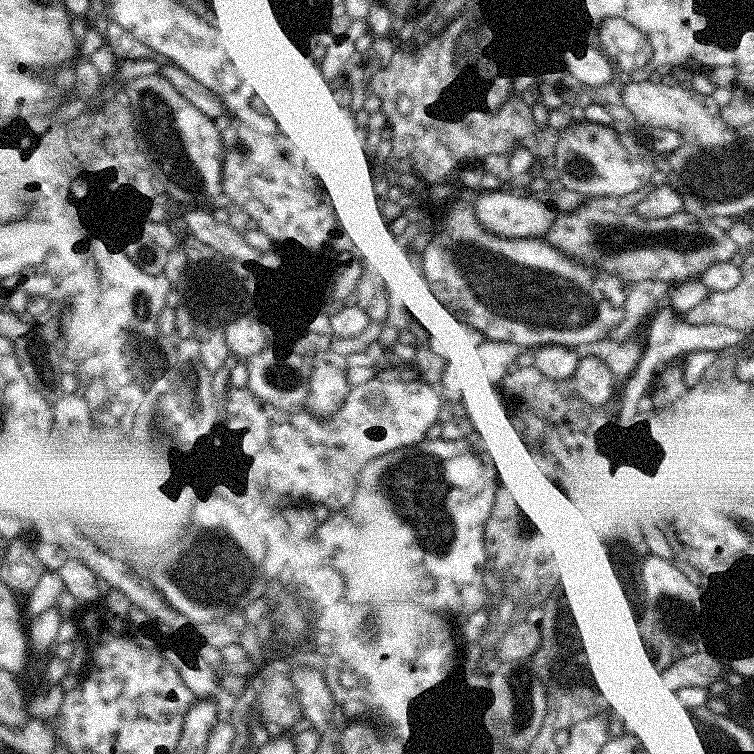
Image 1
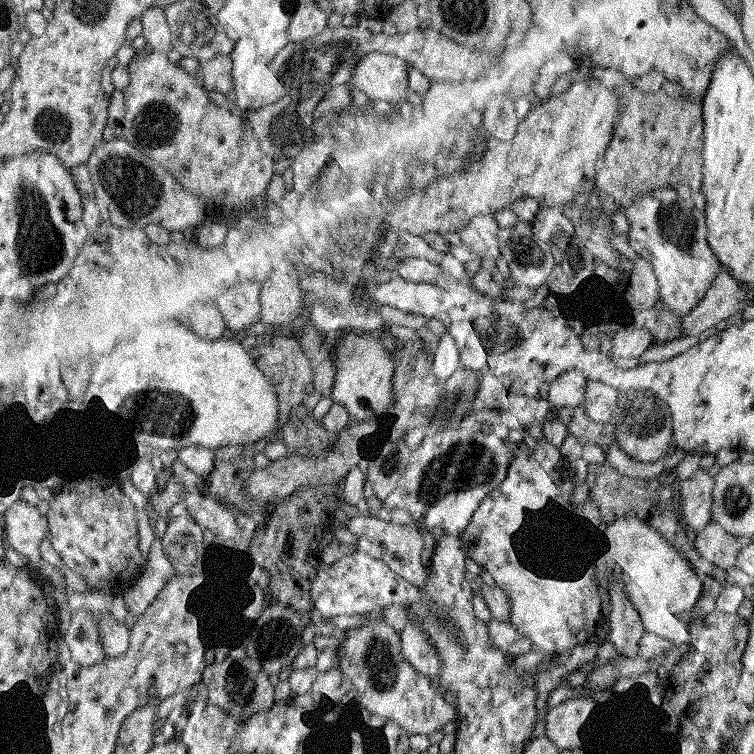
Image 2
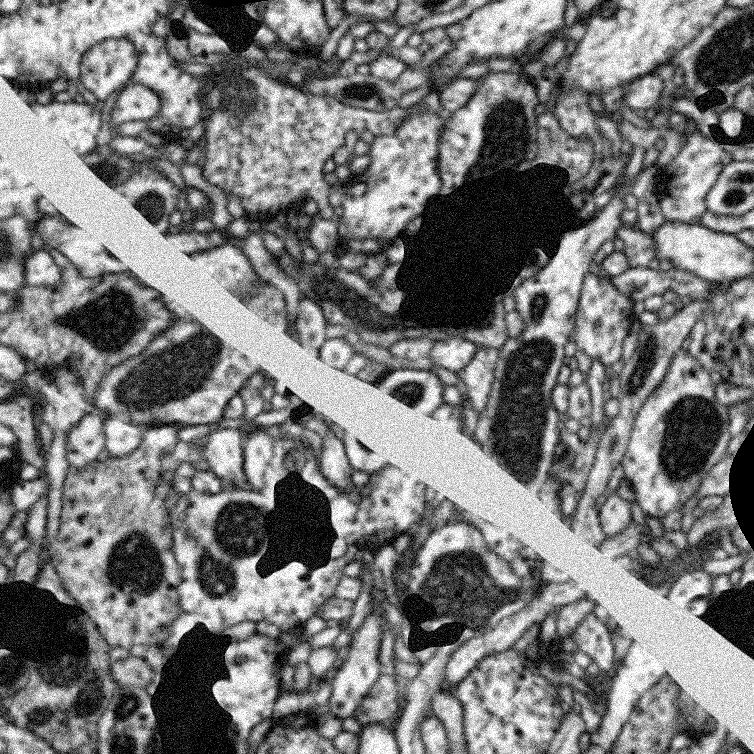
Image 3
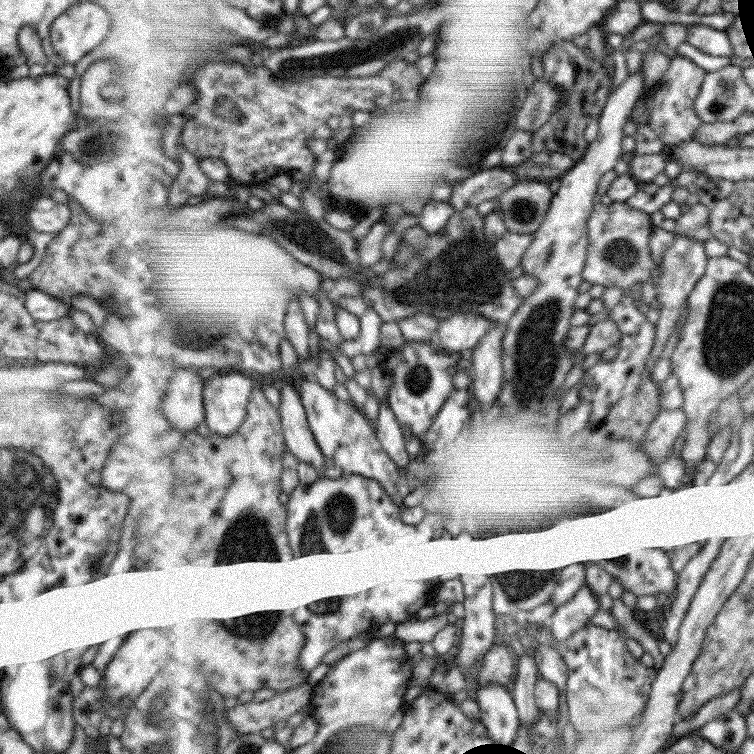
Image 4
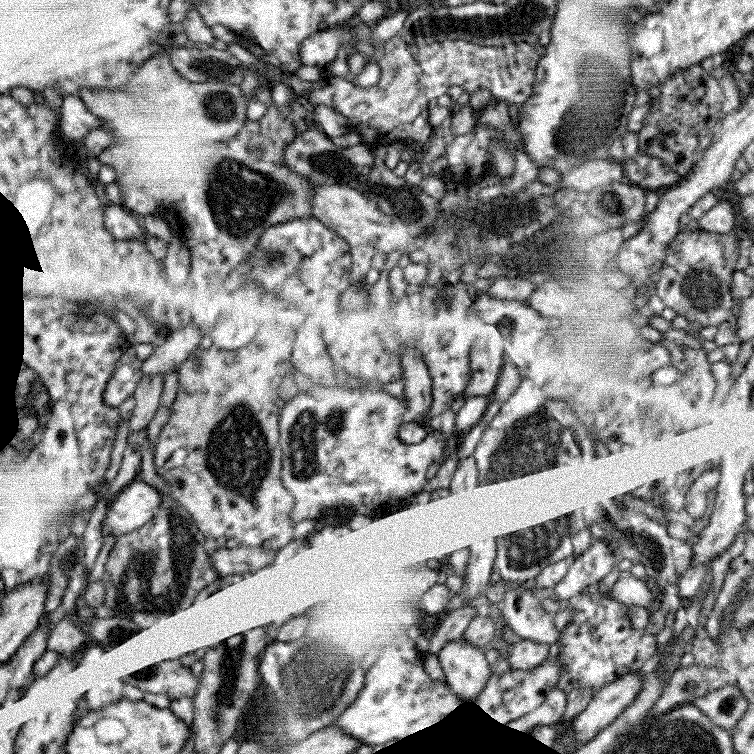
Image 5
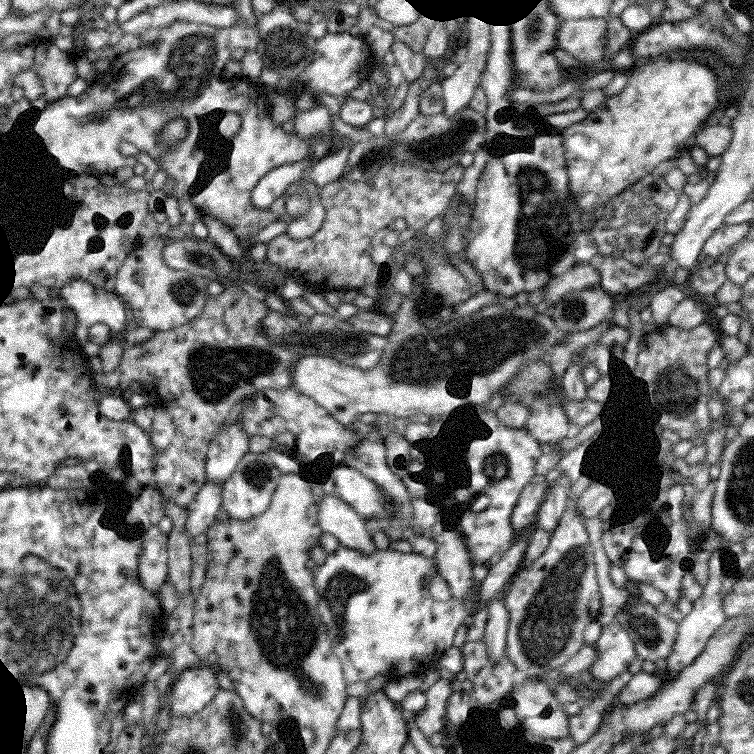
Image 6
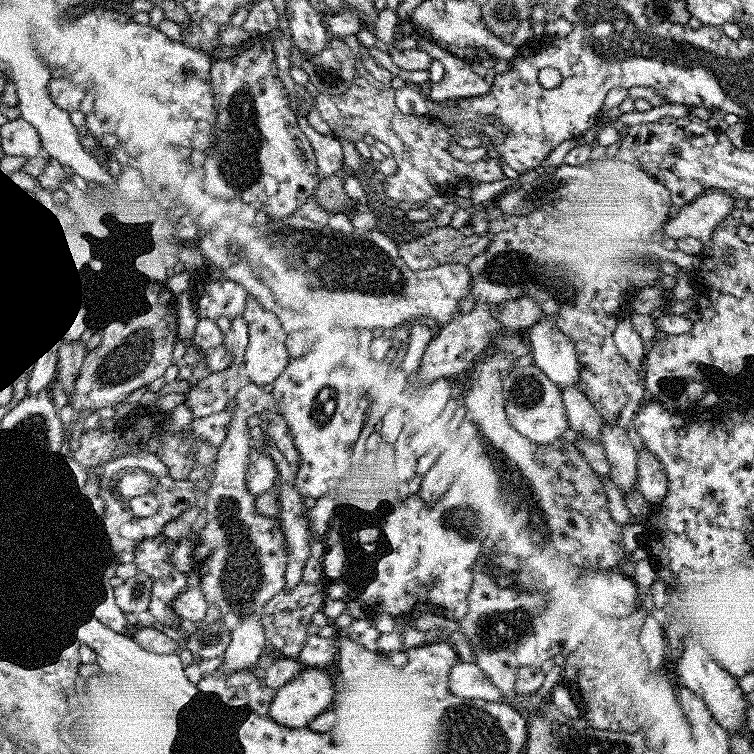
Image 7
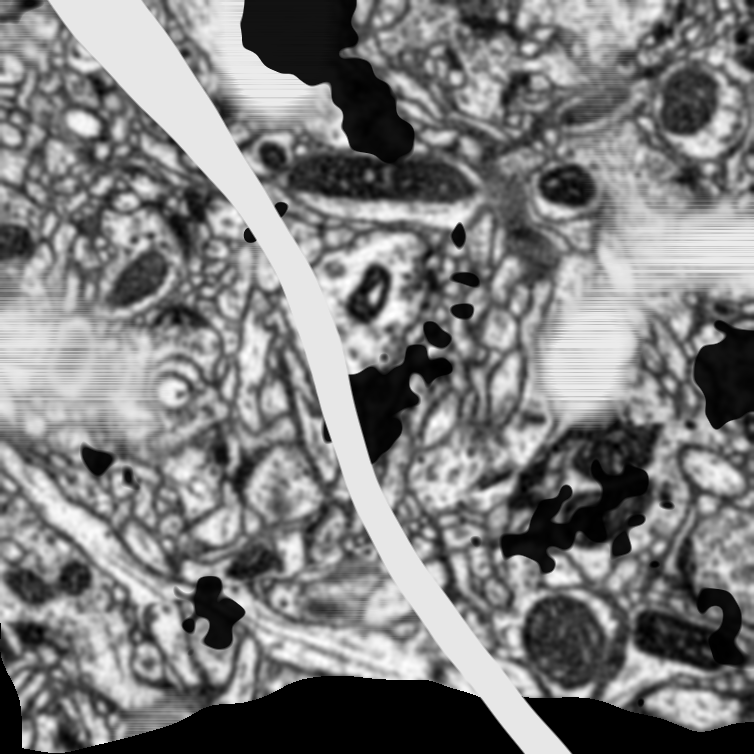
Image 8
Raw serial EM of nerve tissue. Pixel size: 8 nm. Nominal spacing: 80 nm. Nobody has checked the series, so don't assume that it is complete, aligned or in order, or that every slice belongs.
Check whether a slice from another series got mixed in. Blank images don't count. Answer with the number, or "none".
2

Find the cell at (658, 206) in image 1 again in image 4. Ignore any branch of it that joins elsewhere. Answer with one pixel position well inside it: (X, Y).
(44, 216)

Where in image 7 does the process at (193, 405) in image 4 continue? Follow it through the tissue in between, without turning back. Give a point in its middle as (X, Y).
(551, 351)

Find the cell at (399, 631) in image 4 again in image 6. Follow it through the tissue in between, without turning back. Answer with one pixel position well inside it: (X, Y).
(430, 720)

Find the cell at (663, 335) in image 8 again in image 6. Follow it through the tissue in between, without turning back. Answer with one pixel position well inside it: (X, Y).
(180, 561)

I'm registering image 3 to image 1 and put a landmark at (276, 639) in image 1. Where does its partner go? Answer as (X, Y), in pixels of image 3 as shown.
(380, 643)

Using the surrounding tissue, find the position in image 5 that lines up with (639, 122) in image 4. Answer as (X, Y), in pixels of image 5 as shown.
(749, 156)

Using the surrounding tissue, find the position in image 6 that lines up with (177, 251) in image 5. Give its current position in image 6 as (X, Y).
(158, 421)

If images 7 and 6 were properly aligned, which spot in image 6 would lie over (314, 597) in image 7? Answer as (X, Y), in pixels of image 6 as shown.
(474, 649)

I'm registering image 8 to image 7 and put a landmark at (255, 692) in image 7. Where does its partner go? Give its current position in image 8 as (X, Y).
(336, 606)

